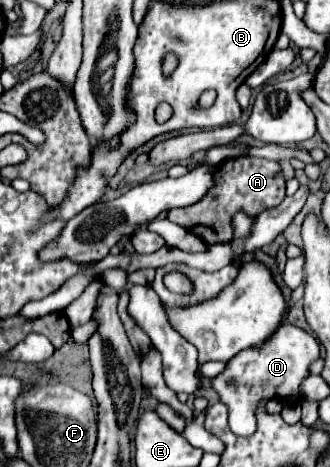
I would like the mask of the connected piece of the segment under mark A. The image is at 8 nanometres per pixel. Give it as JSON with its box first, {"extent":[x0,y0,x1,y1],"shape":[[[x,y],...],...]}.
{"extent":[166,160,286,244],"shape":[[[226,160],[220,168],[220,184],[204,196],[204,200],[196,202],[188,208],[174,208],[166,216],[170,222],[190,230],[206,244],[224,244],[232,240],[234,226],[232,216],[236,212],[244,212],[248,216],[258,216],[266,208],[278,206],[286,196],[284,176],[280,174],[280,164],[274,160]]]}

